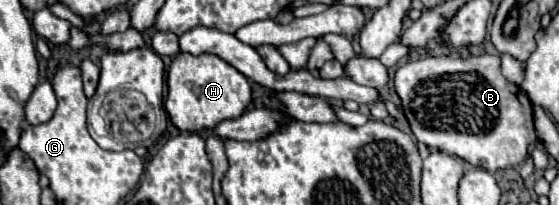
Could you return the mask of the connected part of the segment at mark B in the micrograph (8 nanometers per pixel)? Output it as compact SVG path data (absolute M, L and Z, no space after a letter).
M484 53L470 55L466 59L426 57L418 61L408 61L396 71L394 87L402 99L406 119L416 139L448 155L456 155L474 167L482 167L486 171L516 167L518 163L526 161L528 147L536 141L532 103L518 85L510 83L502 75L498 55Z

